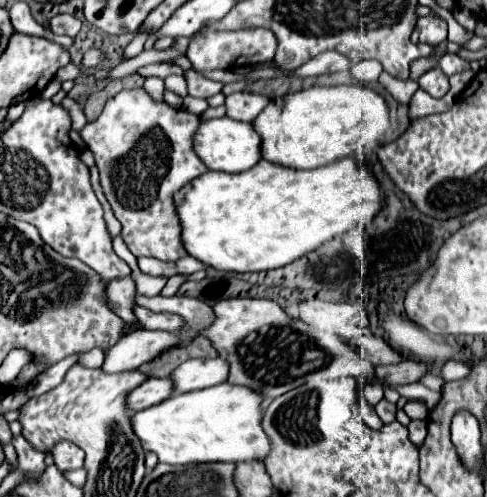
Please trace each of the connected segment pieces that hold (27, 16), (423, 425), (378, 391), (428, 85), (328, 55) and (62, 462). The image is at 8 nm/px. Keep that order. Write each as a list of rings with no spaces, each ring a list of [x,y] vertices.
[[[13,2],[13,6],[9,8],[9,14],[11,14],[11,24],[13,24],[15,32],[43,36],[45,28],[35,22],[35,18],[31,16],[31,10],[25,2]]]
[[[411,420],[411,424],[407,426],[409,428],[409,438],[415,446],[421,446],[425,436],[427,436],[427,422],[425,420]]]
[[[379,384],[363,386],[363,388],[361,388],[361,394],[367,398],[367,402],[369,402],[371,406],[375,406],[375,404],[383,398],[383,386],[379,386]]]
[[[433,68],[433,70],[425,72],[417,82],[433,98],[443,98],[447,94],[447,90],[449,90],[449,78],[441,72],[441,68]]]
[[[323,52],[319,56],[315,56],[313,60],[309,60],[307,64],[303,64],[301,68],[295,70],[295,74],[299,76],[319,76],[325,72],[339,72],[339,70],[347,70],[351,66],[351,62],[339,54],[339,52]]]
[[[69,442],[57,444],[51,454],[53,454],[55,466],[61,472],[77,470],[77,468],[83,468],[83,464],[85,464],[85,452],[81,452],[81,448],[77,448],[75,444],[69,444]]]

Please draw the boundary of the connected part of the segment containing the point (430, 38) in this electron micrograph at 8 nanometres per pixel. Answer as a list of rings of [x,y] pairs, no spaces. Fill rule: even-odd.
[[[437,16],[419,18],[411,34],[413,44],[429,44],[429,46],[437,46],[445,38],[447,38],[447,22]]]

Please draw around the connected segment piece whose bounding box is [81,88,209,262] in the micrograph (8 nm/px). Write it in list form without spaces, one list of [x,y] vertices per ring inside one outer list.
[[[133,88],[113,96],[101,116],[81,130],[81,138],[95,152],[103,192],[123,226],[121,236],[137,258],[151,256],[163,262],[175,262],[187,256],[173,194],[193,178],[209,172],[195,154],[193,138],[197,126],[199,116],[159,104],[143,88]]]

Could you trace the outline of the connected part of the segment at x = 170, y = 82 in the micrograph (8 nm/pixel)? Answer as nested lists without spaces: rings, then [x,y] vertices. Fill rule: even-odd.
[[[167,76],[165,78],[165,88],[179,94],[181,98],[187,96],[187,84],[185,84],[185,78],[183,76]]]

